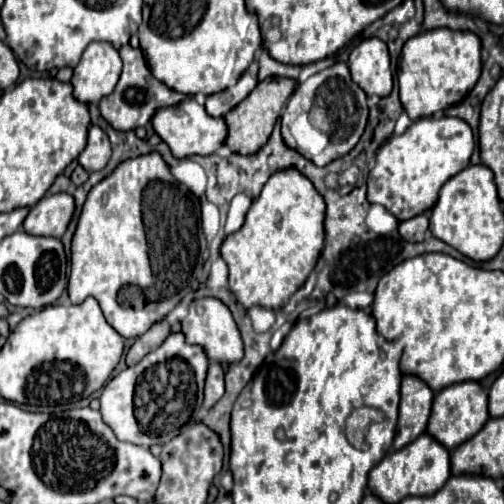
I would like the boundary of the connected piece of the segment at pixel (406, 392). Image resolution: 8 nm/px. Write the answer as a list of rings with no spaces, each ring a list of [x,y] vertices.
[[[404,374],[402,376],[402,400],[400,400],[400,416],[394,436],[394,448],[402,448],[426,432],[430,410],[432,410],[434,392],[430,386],[418,376]]]

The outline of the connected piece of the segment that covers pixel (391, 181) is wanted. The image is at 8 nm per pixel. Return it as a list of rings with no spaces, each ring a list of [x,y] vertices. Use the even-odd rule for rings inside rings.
[[[418,118],[400,136],[390,136],[376,152],[376,162],[368,176],[368,200],[382,204],[400,222],[432,210],[442,184],[470,164],[474,134],[462,118]]]

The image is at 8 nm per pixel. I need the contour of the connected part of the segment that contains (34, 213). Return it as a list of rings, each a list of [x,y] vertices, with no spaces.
[[[66,192],[46,194],[24,220],[24,232],[34,236],[54,236],[60,238],[74,212],[74,198]]]

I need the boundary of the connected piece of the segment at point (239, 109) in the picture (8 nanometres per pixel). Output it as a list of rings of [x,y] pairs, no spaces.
[[[272,76],[272,78],[266,78],[266,80],[258,82],[258,86],[238,106],[234,106],[234,110],[230,110],[224,116],[226,122],[228,122],[228,140],[226,140],[226,144],[232,150],[240,152],[240,154],[252,154],[260,146],[264,146],[268,136],[272,134],[272,128],[274,128],[286,100],[294,92],[296,84],[298,82],[294,78],[280,78],[280,76]]]

